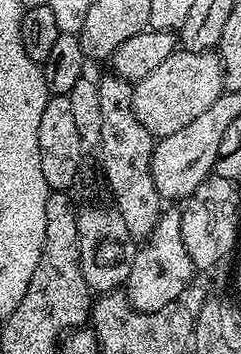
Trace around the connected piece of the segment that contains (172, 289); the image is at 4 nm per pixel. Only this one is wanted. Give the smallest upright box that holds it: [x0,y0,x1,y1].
[124,208,196,311]

